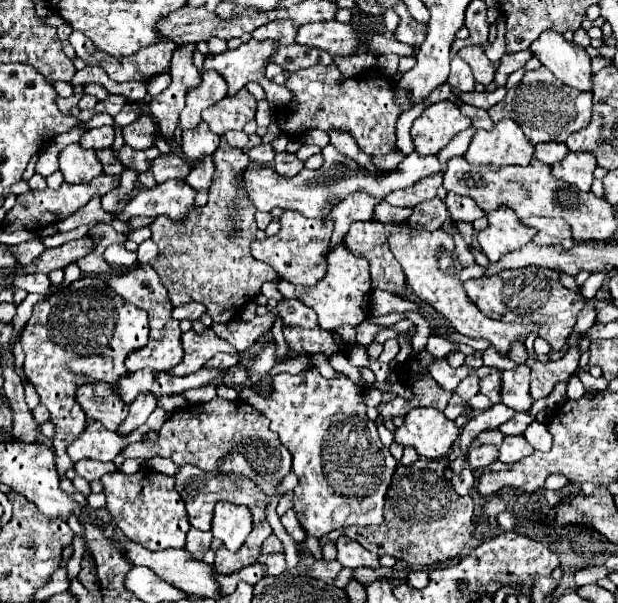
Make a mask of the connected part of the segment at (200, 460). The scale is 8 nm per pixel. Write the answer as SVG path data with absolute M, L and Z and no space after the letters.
M214 398L206 404L190 404L188 408L174 412L164 422L160 428L160 438L154 444L136 442L120 452L122 458L148 458L148 454L170 458L178 466L188 462L212 474L246 476L266 494L268 500L276 496L284 476L292 470L292 456L282 446L278 434L270 430L268 418L244 400L228 402Z

